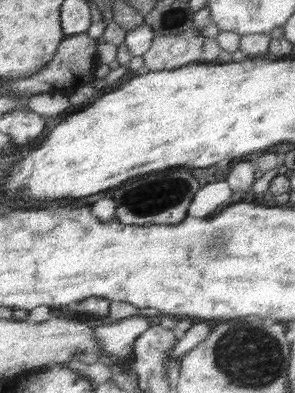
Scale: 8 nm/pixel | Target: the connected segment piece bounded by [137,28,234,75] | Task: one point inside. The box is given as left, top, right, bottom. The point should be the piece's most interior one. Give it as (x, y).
(169, 52)

